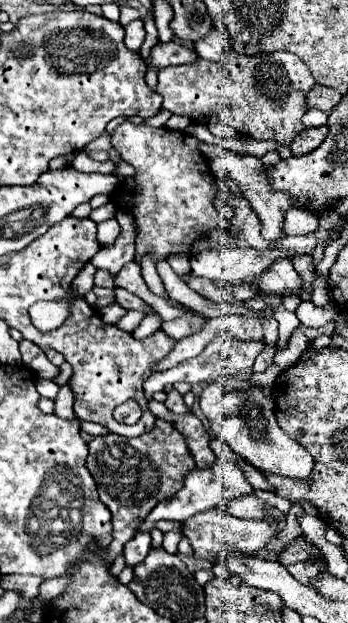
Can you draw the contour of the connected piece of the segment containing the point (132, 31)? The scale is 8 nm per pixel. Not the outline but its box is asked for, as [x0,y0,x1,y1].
[125,20,145,52]

